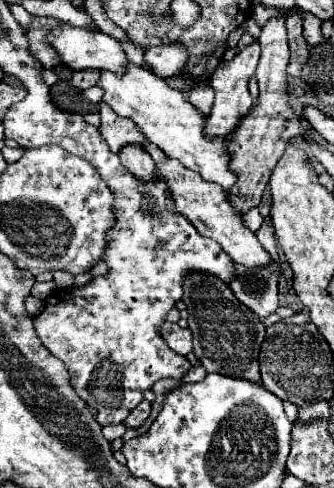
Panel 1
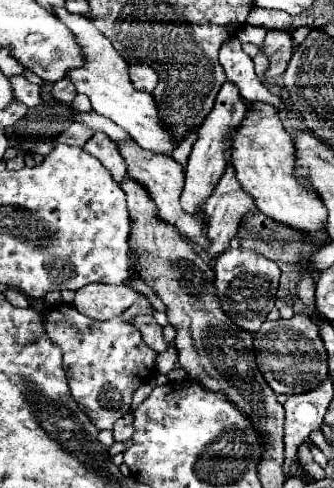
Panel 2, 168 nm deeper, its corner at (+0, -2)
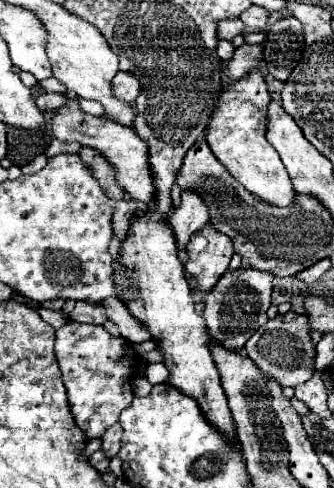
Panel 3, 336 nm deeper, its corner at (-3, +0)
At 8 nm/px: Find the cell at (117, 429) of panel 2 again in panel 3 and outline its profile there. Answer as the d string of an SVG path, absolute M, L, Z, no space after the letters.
M116 422L114 426L110 426L104 436L102 436L102 450L106 450L106 454L112 458L118 454L120 450L120 438L122 438L122 430L120 430L120 422Z

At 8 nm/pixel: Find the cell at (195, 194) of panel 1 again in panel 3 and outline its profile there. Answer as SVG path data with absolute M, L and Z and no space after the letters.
M70 98L64 106L60 106L56 110L56 114L52 116L52 134L54 138L62 140L62 142L80 142L84 146L92 146L96 150L100 150L104 154L104 158L116 166L118 170L118 182L120 186L130 192L130 196L140 202L142 206L154 206L154 190L156 190L156 184L154 184L154 178L150 176L150 166L148 166L148 144L136 134L132 132L132 128L128 130L126 126L120 126L108 118L98 118L98 116L90 116L90 114L84 114L80 108L78 108L78 102L76 98Z

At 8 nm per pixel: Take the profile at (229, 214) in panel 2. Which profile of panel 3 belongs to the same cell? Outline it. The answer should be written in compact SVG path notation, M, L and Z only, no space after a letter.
M208 224L190 238L186 252L188 262L184 268L194 276L194 300L204 302L204 294L228 270L234 254L232 240L226 234L218 234L218 230Z

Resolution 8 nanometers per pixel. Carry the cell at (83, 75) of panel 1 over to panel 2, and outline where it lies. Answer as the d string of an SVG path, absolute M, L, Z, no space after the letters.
M63 78L63 80L59 80L59 82L53 84L51 94L53 94L55 100L59 100L59 102L63 102L63 104L71 104L71 100L75 98L77 92L75 92L73 84L69 84L69 82Z

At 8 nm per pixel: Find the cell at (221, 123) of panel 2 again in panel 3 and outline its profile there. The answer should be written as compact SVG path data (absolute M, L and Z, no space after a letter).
M182 192L180 206L170 214L170 224L176 236L178 248L186 248L190 236L204 228L208 222L208 204L200 198L198 192Z

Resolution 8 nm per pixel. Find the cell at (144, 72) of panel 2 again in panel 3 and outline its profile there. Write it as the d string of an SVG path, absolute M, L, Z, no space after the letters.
M118 72L112 80L114 94L126 102L134 102L140 94L140 80L130 72Z

